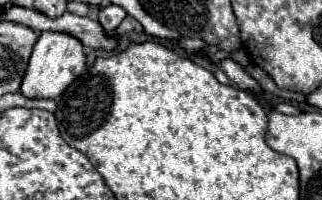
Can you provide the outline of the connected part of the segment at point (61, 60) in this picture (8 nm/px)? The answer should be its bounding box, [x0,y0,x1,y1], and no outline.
[21,32,87,98]

